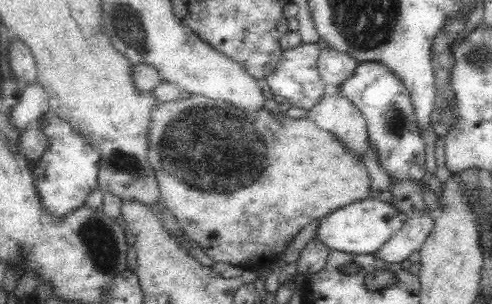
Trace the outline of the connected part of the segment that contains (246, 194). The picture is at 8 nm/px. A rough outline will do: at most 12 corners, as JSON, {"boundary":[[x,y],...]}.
{"boundary":[[155,102],[160,198],[215,263],[366,199],[308,117]]}

